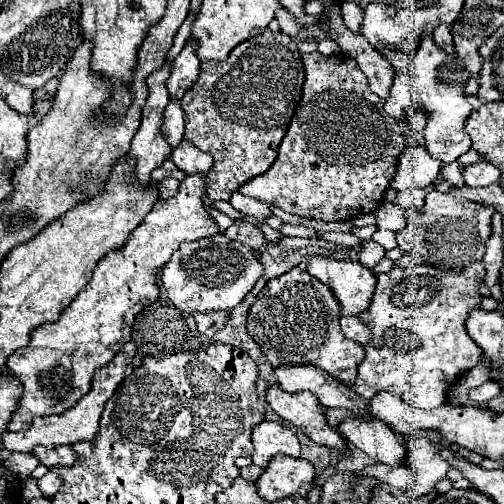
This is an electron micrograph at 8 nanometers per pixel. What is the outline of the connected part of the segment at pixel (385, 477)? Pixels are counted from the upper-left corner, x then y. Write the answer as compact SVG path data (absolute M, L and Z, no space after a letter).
M386 464L366 466L364 470L360 470L358 476L376 478L378 482L384 482L398 490L404 490L408 488L408 484L412 484L412 476L408 476L408 468L404 468L404 464L402 466L386 466Z

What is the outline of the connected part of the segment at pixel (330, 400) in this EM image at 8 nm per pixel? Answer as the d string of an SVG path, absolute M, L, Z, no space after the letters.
M284 366L274 368L280 388L286 392L304 392L310 390L318 396L324 408L346 408L356 418L374 420L368 414L368 404L362 396L352 392L344 382L338 384L336 378L328 376L322 368L316 366Z

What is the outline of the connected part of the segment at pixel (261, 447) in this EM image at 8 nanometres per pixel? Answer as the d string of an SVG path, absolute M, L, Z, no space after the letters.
M264 420L252 430L252 444L254 444L254 454L252 462L266 468L270 460L276 454L286 454L286 456L300 456L300 442L292 430L278 422Z

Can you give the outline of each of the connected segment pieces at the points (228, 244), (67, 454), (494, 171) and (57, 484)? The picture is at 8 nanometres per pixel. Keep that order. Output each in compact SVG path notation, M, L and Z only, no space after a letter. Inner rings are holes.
M224 234L180 244L170 262L166 262L160 272L168 302L182 316L234 308L244 300L260 276L262 264L258 262L256 254L252 254L248 246L228 240Z
M36 446L32 450L32 454L40 460L40 464L44 464L46 468L54 468L54 466L72 466L74 464L74 452L72 446L60 446L60 448L44 448L44 446Z
M476 162L464 166L464 182L466 186L486 186L500 180L500 170L490 162Z
M46 472L40 480L38 480L38 486L40 486L40 490L44 492L44 494L48 494L48 496L54 496L60 488L62 488L62 478L56 474L56 472Z

